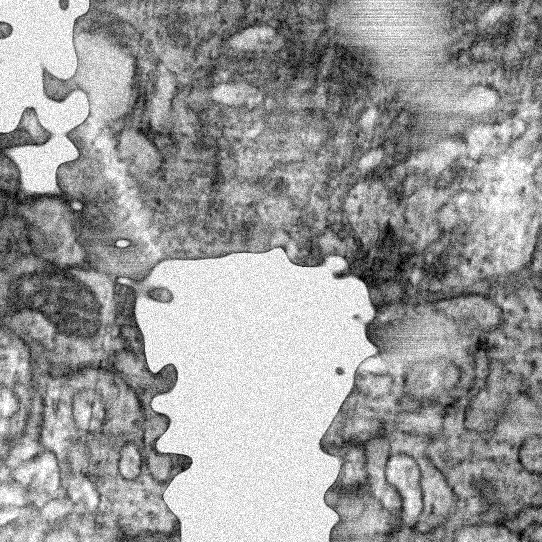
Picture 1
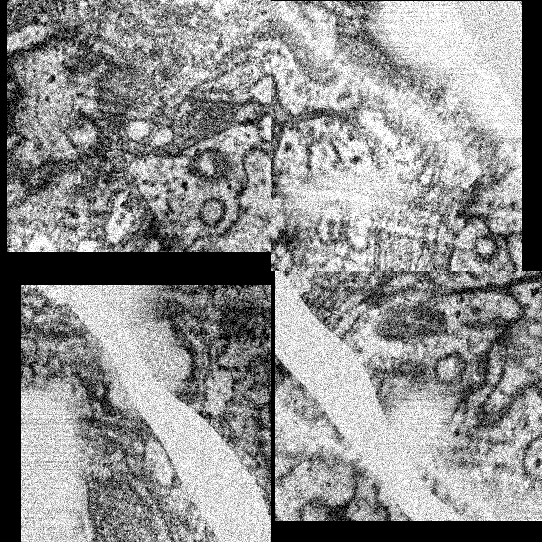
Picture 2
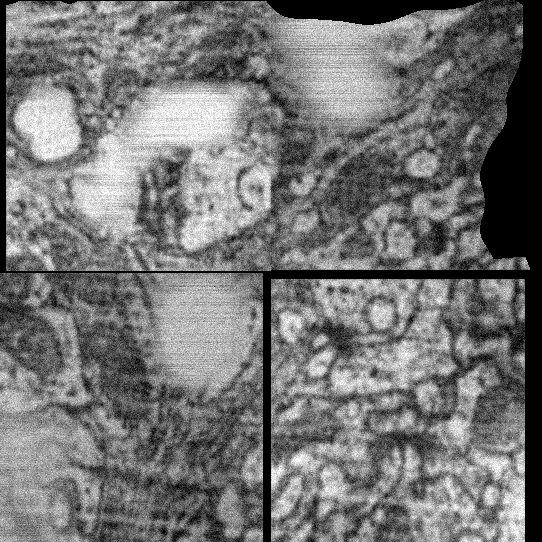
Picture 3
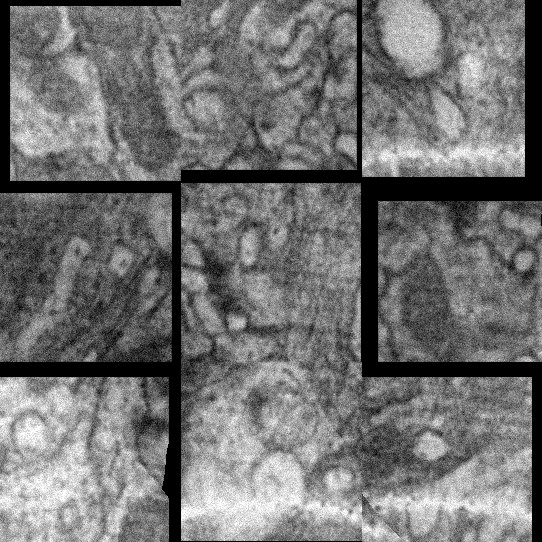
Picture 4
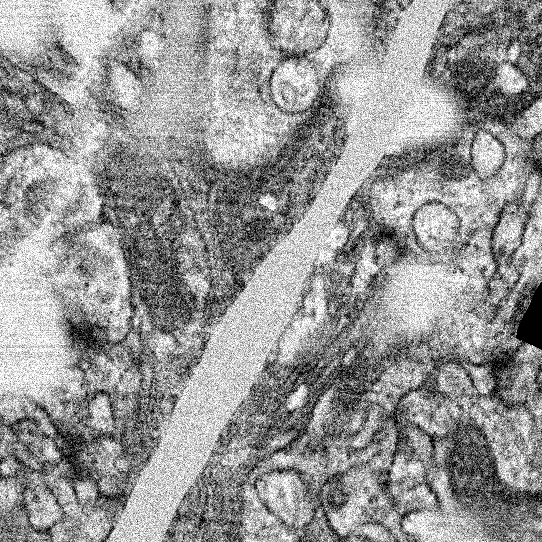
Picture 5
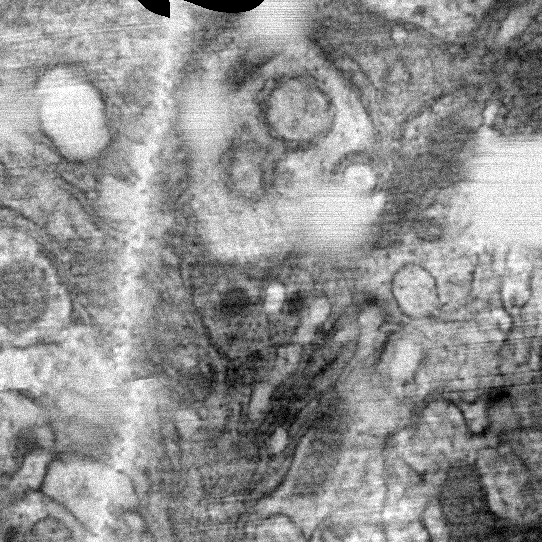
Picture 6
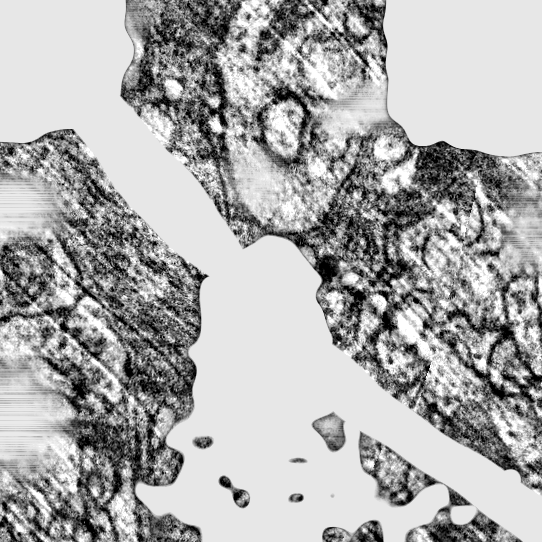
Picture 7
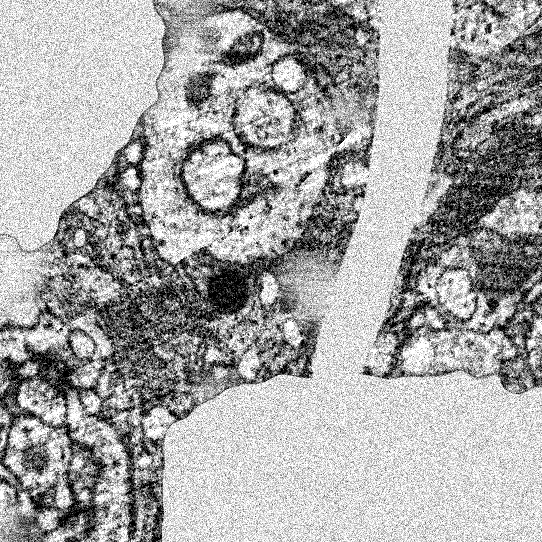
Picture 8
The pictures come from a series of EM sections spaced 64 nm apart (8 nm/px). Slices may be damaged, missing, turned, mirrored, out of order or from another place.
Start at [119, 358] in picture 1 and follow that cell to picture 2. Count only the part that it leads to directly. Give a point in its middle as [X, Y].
[371, 121]

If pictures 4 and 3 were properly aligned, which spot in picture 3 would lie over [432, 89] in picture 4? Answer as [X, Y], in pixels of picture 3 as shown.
[68, 171]

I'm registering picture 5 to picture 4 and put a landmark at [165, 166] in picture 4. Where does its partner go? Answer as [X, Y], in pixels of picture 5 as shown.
[180, 328]

